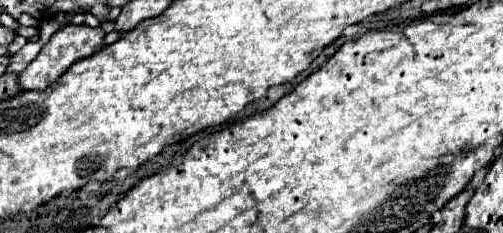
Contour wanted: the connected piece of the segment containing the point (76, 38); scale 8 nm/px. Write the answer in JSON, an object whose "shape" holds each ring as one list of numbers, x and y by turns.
{"shape":[[64,25,60,31,56,31,50,41,42,47,42,51,36,55,36,59,18,75,18,83,22,91,44,91,50,87,60,75,68,71,68,67,80,59,86,59,94,55,98,49,102,49,104,43,104,31,92,29,88,25]]}

